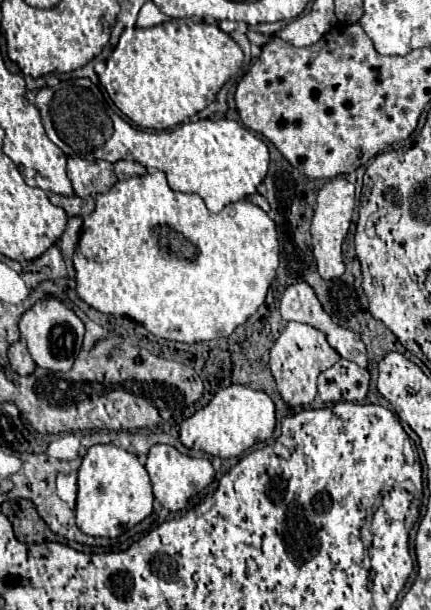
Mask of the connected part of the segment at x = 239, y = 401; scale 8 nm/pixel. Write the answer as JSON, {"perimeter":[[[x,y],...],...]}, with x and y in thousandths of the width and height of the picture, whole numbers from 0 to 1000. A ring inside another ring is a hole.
{"perimeter":[[[541,630],[508,639],[494,656],[457,672],[420,695],[420,725],[443,738],[466,738],[490,748],[550,751],[596,725],[629,721],[638,708],[638,662],[615,643]]]}

